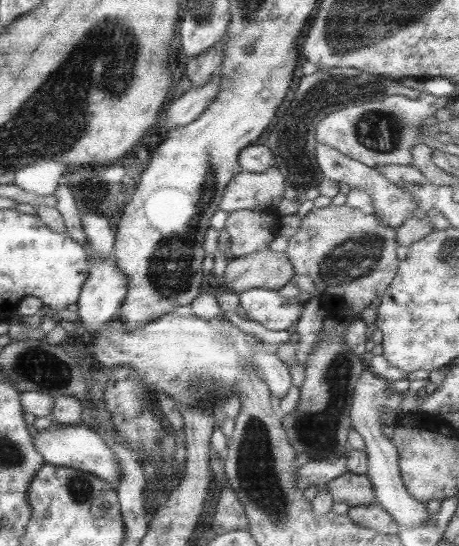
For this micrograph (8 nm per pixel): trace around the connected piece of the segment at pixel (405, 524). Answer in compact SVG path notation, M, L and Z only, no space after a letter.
M369 369L361 371L352 391L349 408L350 429L355 431L364 441L364 455L366 456L366 471L364 475L371 483L374 503L391 516L398 530L407 530L423 526L429 514L426 513L425 503L417 502L405 490L398 467L397 448L381 432L381 415L385 411L398 410L402 400L401 395L403 393L391 390L391 384L377 377Z

